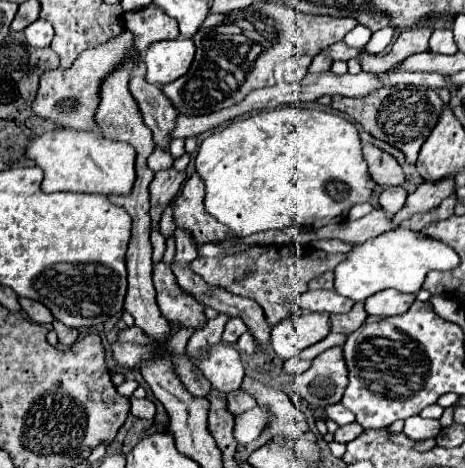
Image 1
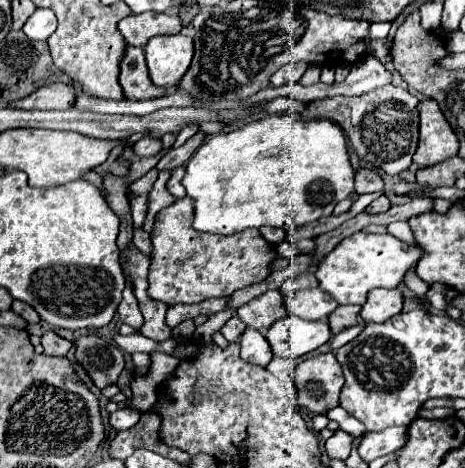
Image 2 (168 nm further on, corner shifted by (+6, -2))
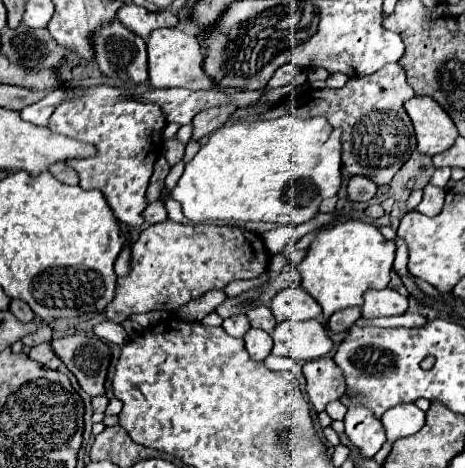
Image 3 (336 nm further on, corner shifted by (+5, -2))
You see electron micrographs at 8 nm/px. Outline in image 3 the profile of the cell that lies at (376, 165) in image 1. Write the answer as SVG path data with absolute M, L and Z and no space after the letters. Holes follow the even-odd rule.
M352 176L348 182L348 200L352 202L368 202L374 198L378 186L362 176Z

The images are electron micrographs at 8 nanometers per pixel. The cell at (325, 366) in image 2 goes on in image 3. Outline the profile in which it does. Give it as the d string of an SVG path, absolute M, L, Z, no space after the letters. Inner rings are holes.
M332 358L310 360L302 368L306 378L306 392L316 412L322 412L328 402L342 398L346 392L346 382L342 370L334 364Z

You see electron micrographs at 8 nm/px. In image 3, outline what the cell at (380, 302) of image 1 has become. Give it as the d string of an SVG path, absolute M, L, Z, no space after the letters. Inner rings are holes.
M366 290L362 304L362 318L380 318L380 316L400 316L408 308L408 298L396 290Z

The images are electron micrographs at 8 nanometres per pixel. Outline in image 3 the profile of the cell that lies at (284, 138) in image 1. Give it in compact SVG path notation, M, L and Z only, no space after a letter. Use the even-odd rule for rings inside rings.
M282 116L274 120L238 120L214 130L208 142L186 164L184 174L172 188L170 196L180 202L182 214L192 222L202 220L242 220L242 222L272 222L272 224L302 224L310 220L322 200L336 196L340 190L340 130L332 128L326 118L314 116L300 120Z

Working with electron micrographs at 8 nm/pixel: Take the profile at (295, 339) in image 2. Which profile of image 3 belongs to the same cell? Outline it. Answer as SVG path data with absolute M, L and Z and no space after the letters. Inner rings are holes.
M286 320L280 322L272 334L274 356L288 356L294 362L316 360L332 350L332 340L320 320Z

